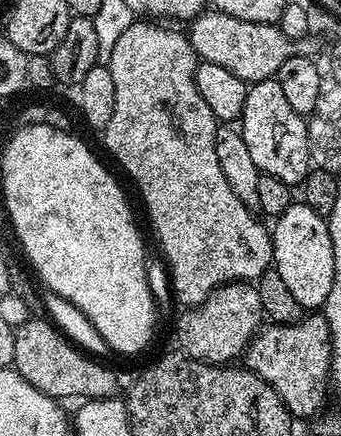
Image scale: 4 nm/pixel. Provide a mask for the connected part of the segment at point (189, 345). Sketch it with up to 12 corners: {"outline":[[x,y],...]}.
{"outline":[[233,281],[182,310],[192,361],[230,366],[264,324],[254,284]]}

